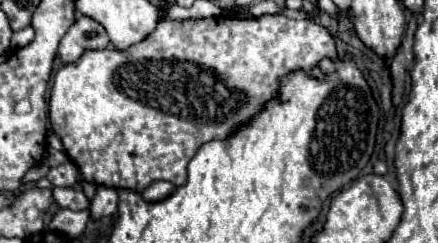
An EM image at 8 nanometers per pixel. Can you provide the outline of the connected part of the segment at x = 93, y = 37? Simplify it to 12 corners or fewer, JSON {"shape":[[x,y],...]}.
{"shape":[[77,16],[59,44],[63,64],[107,46],[103,26]]}

